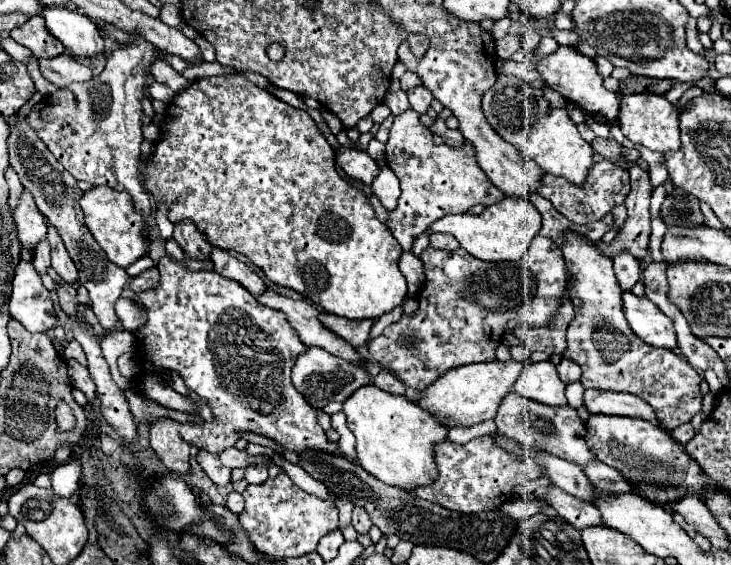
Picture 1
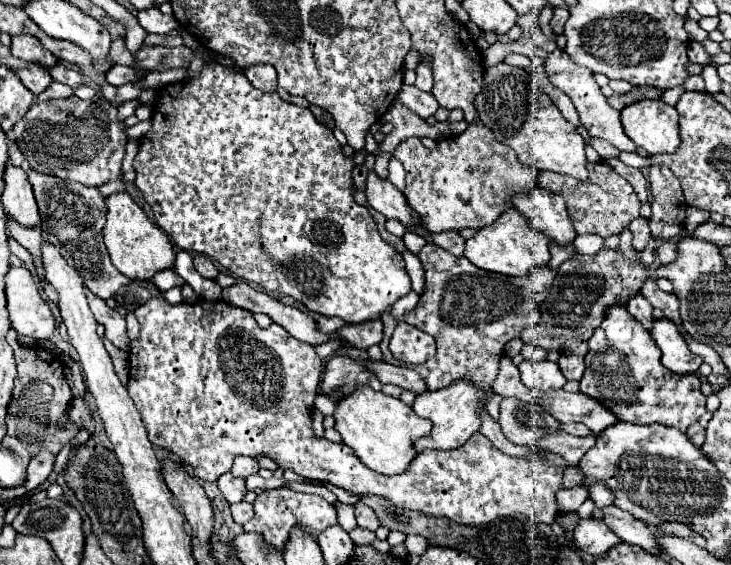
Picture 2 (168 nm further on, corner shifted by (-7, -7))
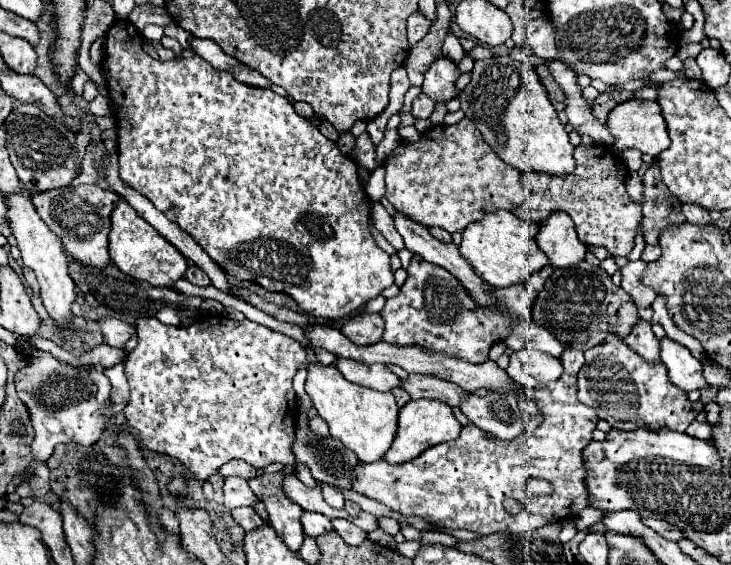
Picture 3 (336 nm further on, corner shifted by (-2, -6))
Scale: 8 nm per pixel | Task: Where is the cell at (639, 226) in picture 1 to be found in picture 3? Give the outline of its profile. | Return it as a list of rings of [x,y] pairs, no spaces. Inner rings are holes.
[[[587,261],[567,269],[553,269],[543,291],[537,295],[533,309],[543,311],[539,321],[547,325],[547,329],[553,331],[553,335],[557,335],[557,339],[565,347],[581,351],[605,343],[607,335],[611,333],[621,337],[629,335],[629,331],[637,325],[639,319],[631,297],[621,287],[615,287],[611,277],[601,267],[591,267]],[[557,309],[567,309],[567,313],[561,315],[561,311]],[[565,325],[569,325],[569,329]]]

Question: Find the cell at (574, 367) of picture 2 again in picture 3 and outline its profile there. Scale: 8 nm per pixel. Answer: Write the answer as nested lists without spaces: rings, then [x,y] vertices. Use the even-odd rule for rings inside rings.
[[[565,349],[563,357],[561,357],[561,363],[563,363],[563,369],[565,369],[567,373],[577,375],[577,373],[579,373],[579,369],[583,367],[583,363],[585,363],[585,357],[583,357],[583,353],[581,353],[581,351]]]

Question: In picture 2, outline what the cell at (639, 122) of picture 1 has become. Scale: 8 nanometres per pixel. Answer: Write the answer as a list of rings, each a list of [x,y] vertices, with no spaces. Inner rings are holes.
[[[640,100],[622,110],[626,136],[648,154],[674,154],[680,148],[678,112],[662,100]]]

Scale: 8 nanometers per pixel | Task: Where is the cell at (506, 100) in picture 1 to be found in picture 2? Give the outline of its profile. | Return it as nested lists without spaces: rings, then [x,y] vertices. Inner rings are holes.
[[[506,62],[488,68],[484,72],[484,88],[476,96],[476,108],[480,120],[494,132],[498,142],[508,144],[524,166],[536,172],[550,170],[586,180],[588,160],[584,138],[562,116],[558,106],[530,80],[524,68],[514,68]]]

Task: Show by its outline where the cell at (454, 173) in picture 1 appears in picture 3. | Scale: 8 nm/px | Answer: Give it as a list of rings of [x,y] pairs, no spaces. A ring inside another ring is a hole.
[[[463,117],[457,125],[435,125],[427,129],[417,143],[401,141],[385,159],[383,167],[387,185],[385,199],[395,207],[395,211],[407,215],[411,221],[423,227],[441,227],[449,233],[463,231],[469,223],[479,221],[483,215],[497,209],[517,211],[517,207],[521,207],[521,203],[527,199],[527,191],[521,183],[521,173],[501,161],[497,153],[485,145],[479,129],[467,117]]]

